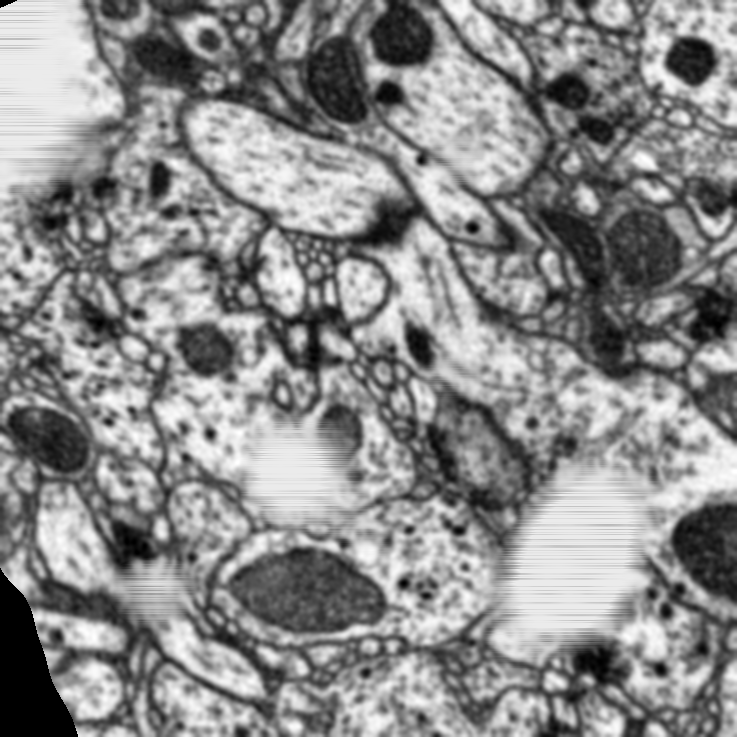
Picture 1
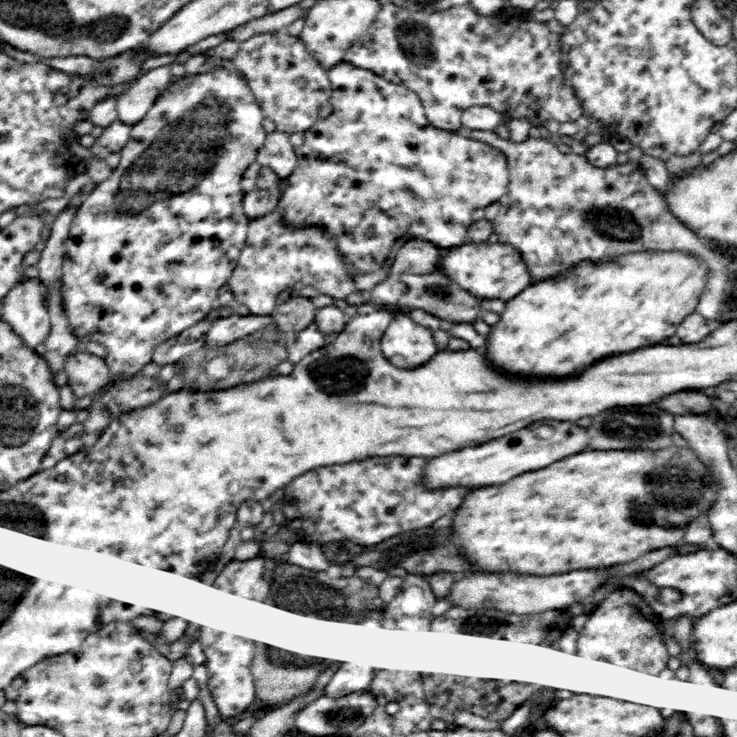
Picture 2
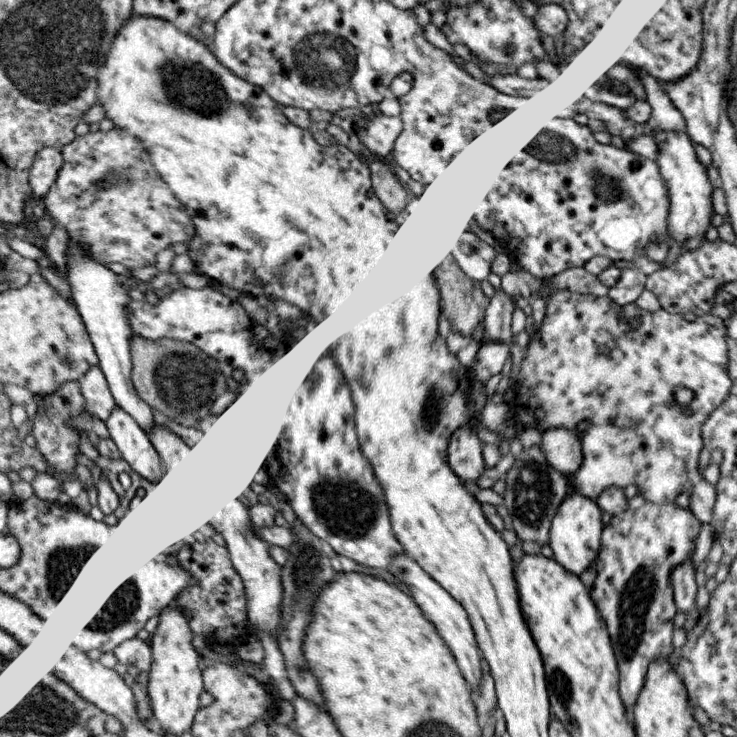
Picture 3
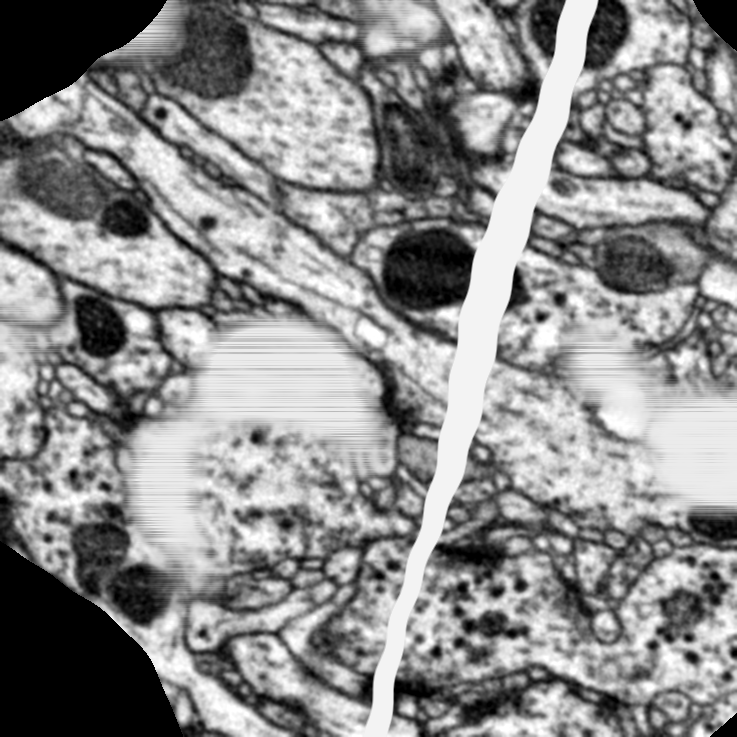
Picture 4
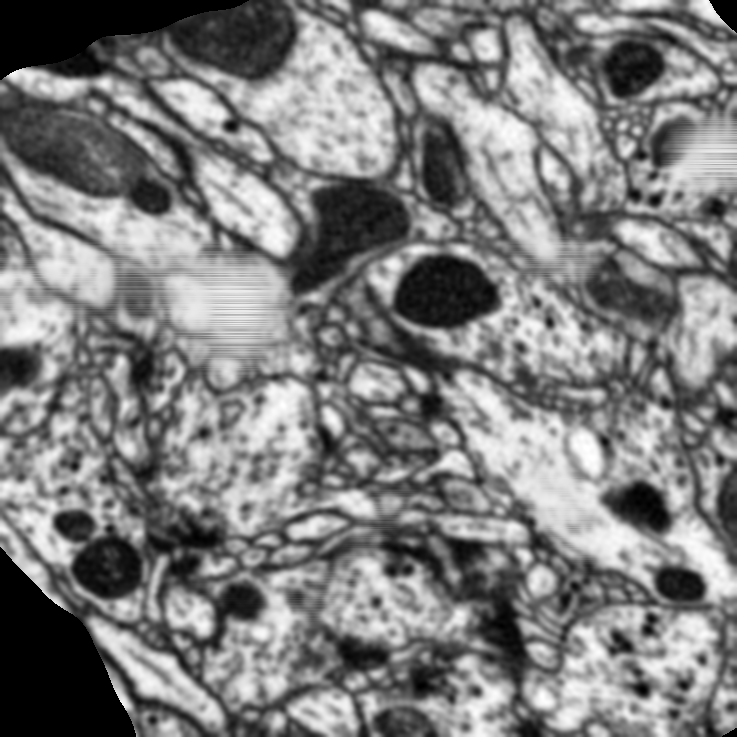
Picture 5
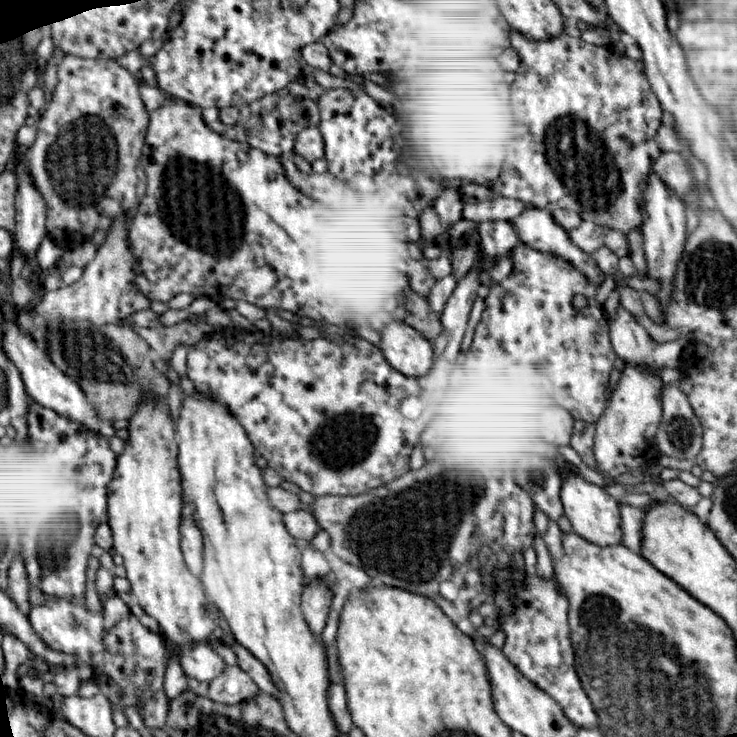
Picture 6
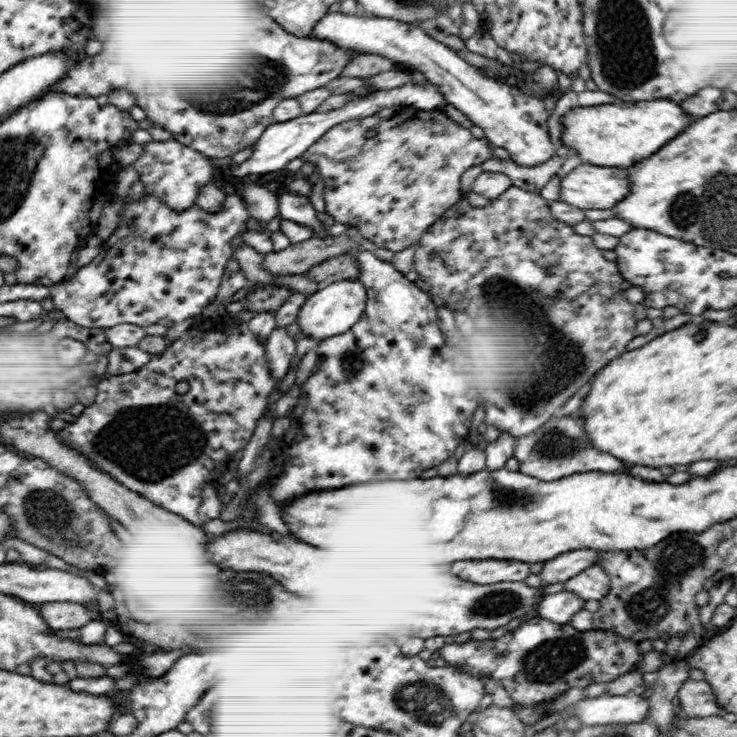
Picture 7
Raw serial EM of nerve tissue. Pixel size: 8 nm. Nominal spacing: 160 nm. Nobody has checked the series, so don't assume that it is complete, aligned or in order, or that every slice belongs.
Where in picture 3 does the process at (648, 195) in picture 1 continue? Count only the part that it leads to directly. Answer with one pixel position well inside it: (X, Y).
(100, 297)

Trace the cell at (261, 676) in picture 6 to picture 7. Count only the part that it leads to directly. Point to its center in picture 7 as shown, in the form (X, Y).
(561, 568)

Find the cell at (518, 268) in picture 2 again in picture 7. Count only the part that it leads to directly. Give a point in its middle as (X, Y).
(594, 186)

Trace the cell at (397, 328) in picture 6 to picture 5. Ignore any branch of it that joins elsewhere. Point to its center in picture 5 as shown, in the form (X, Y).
(377, 383)

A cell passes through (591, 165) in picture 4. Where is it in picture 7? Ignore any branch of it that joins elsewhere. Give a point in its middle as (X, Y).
(487, 571)

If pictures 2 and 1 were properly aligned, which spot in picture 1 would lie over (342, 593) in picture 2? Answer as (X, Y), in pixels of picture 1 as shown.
(613, 233)

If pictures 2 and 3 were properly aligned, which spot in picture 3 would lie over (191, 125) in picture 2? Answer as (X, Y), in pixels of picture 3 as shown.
(643, 201)

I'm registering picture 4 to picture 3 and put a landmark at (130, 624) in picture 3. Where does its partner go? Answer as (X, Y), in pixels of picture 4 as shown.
(526, 15)

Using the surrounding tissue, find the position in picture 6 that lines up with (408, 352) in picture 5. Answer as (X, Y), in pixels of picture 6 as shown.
(382, 390)

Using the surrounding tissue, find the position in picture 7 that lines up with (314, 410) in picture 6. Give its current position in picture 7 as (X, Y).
(380, 419)

